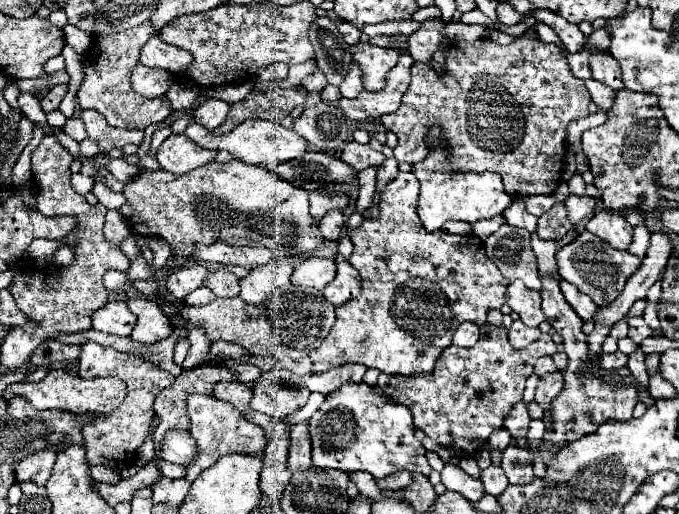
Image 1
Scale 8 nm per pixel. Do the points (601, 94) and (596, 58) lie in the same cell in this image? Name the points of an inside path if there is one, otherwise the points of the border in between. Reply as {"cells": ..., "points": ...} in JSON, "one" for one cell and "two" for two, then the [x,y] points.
{"cells":"two","points":[[592,78],[599,81],[599,83],[602,83],[603,85],[611,87],[611,89],[613,89],[613,91],[615,91],[615,93],[617,94]]}

